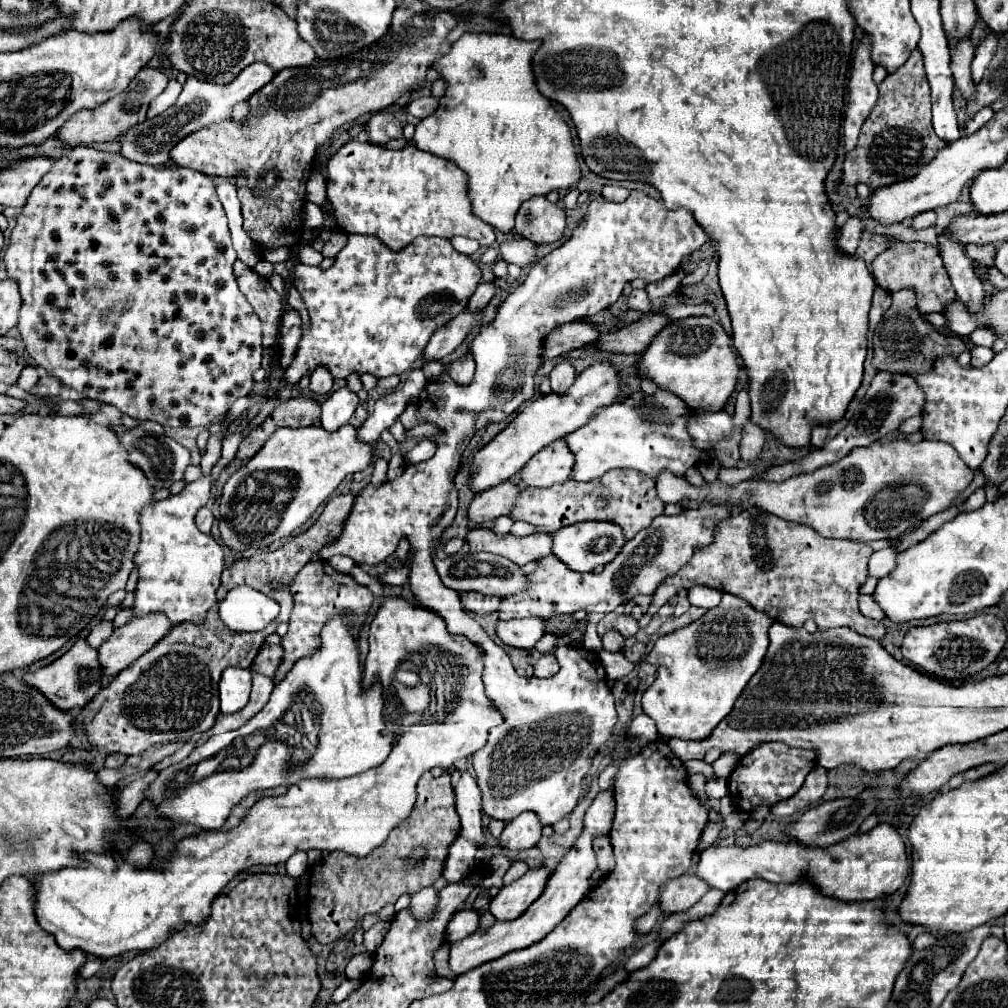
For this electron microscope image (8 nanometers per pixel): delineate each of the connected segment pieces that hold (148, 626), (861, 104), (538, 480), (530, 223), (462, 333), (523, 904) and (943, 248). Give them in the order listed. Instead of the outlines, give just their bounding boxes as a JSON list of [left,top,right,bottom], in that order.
[[97,613,169,677],[843,37,877,153],[521,439,575,487],[515,197,565,245],[421,311,481,361],[489,867,551,921],[939,231,985,311]]

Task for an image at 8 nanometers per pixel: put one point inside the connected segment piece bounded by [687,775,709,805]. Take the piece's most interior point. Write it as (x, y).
(697, 782)

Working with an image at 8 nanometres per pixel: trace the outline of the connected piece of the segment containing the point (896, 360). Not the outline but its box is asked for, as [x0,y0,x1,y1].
[873,289,965,373]

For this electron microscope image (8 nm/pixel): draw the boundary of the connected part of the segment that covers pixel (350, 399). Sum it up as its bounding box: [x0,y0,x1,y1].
[321,387,359,431]

